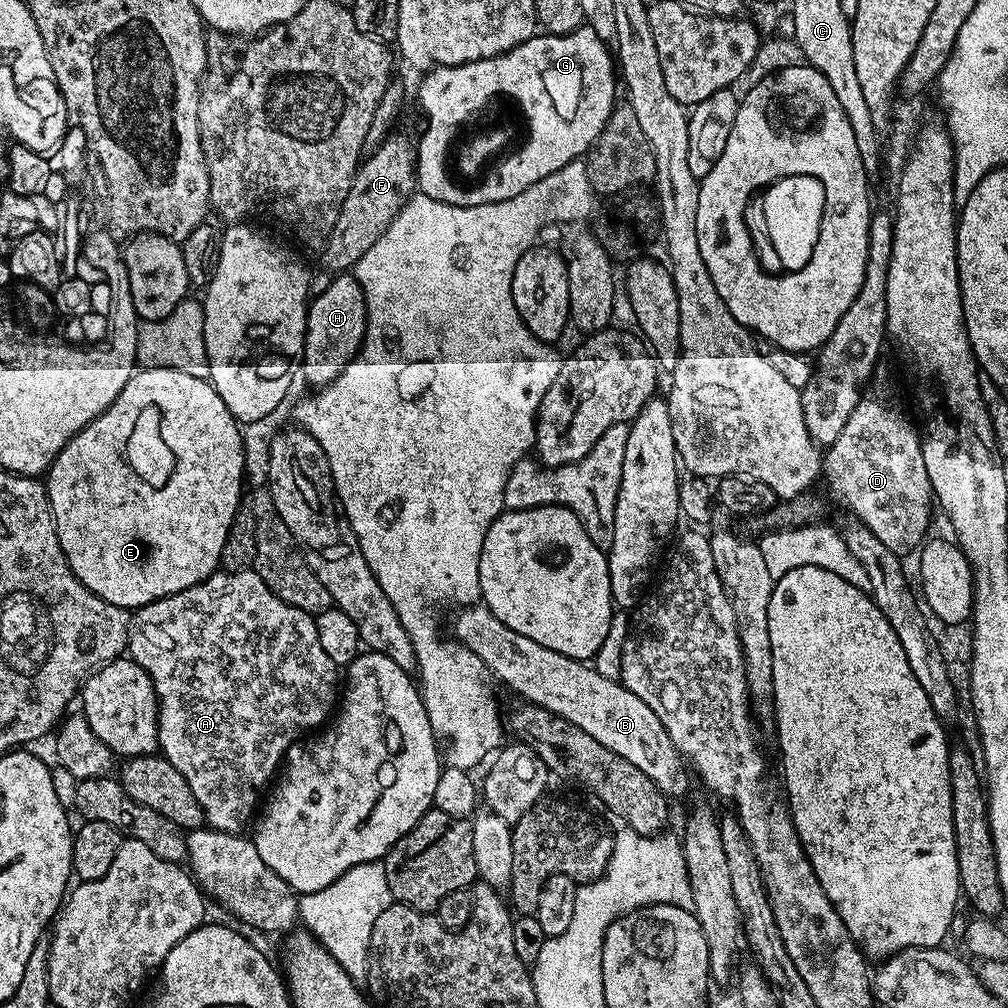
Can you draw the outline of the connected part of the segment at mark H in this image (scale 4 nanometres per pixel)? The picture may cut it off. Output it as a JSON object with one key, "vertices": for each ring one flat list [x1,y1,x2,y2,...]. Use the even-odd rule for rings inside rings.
{"vertices":[[333,275,330,286,322,294,311,297,304,331,303,363,308,363,308,376,319,382,331,381,338,375,364,343,368,311,364,305,364,291,355,275]]}

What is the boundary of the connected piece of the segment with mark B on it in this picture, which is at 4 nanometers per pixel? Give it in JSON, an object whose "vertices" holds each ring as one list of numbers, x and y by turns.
{"vertices":[[483,606,465,607,457,616,460,617,456,620,455,639,466,645,474,654,478,654,485,669,493,677,496,675,506,687,513,688,521,696,521,701,537,704,566,718,566,722,574,722,574,726,586,730,590,738,602,742,606,750,614,750,614,754,626,758,626,762,634,762,634,766,638,766,638,770,642,770,646,778,653,780,663,790,665,796,675,798,687,790,688,776,684,773,685,761,674,746,666,726,662,726,658,714,654,714,654,710,650,710,650,706,646,706,646,702,642,702,638,694,625,688,619,679,611,680,598,674,598,670,591,663,566,658,566,654,558,654,558,650,546,650,546,646,538,646,534,638,526,638,526,634,518,634,518,630,510,630,510,626,498,622,496,615]]}

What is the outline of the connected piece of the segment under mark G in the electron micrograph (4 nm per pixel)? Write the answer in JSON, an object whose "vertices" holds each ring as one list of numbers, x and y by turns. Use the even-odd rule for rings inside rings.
{"vertices":[[587,26,575,28,573,32,567,32,565,36,537,34,531,36,526,42,514,46,509,52,503,52,501,56,491,56,469,64,457,64,454,68,436,66,425,76,428,77,420,84,420,104,428,115,428,129,425,130,424,137,418,140,416,150,418,188,425,196,463,208,493,204,514,198,514,194,522,194,522,190,534,186,534,182,542,182,542,178,561,170,571,160,581,159,598,138,598,134,602,134,606,122,612,117,612,109,617,103,618,72,614,67,613,53,605,40,598,38,598,34,594,34,594,30]]}

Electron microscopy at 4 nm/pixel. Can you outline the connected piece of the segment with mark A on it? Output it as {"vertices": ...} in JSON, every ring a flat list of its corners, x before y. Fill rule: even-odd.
{"vertices":[[217,570,201,584,195,584,178,594,170,594,166,598,150,602,144,608,135,609,130,620,126,652,138,666,142,666,142,670,146,670,156,690,158,701,156,739,159,751,164,759,172,763,174,770,178,770,178,774,186,778,190,790,194,790,194,798,198,798,198,806,202,806,207,827,215,828,218,832,240,834,245,831,244,827,247,826,248,819,250,824,257,811,256,799,259,798,260,791,267,786,268,779,272,775,272,779,277,775,290,745,297,743,298,738,303,737,300,735,307,728,319,729,333,715,334,705,338,700,338,676,336,680,338,666,330,662,326,650,322,650,318,642,318,630,313,613,303,612,282,602,282,598,278,598,269,590,266,582,262,582,262,578,255,570,247,572]]}

